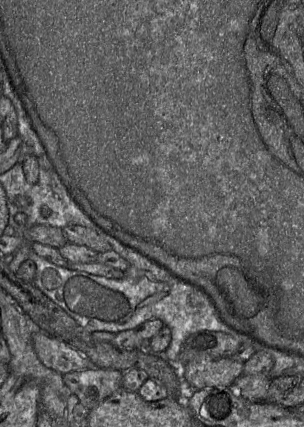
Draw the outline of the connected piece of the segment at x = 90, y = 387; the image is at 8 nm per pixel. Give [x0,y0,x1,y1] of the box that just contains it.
[63,366,123,410]

